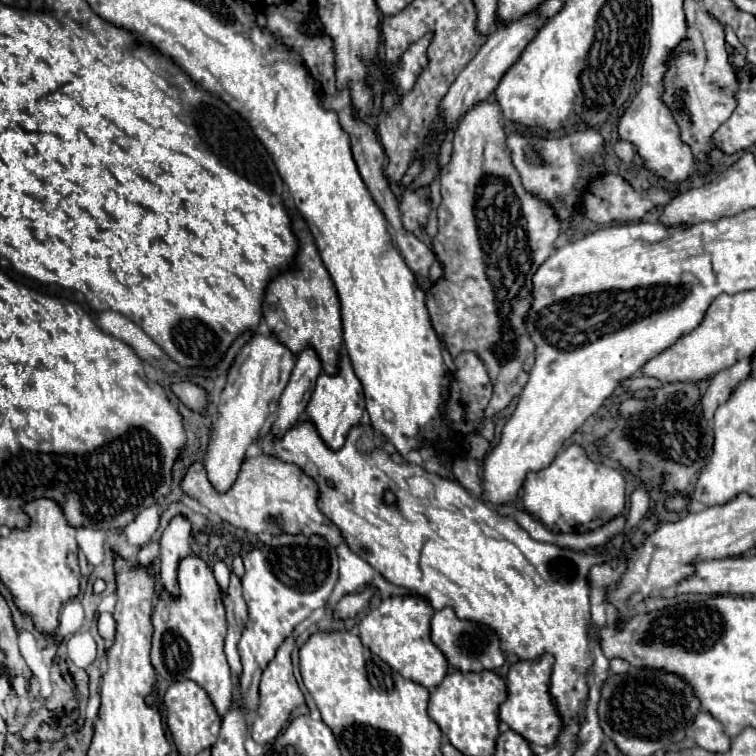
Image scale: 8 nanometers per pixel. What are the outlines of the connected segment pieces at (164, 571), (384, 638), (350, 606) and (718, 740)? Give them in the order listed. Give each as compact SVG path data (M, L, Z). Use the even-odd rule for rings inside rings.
M176 516L172 518L172 522L168 524L168 528L164 530L162 538L160 538L160 584L162 588L172 596L178 598L180 590L178 590L178 564L180 560L184 560L186 556L190 556L190 522L184 516Z
M390 596L372 608L360 622L362 644L378 654L392 670L404 678L434 690L448 672L446 656L430 640L430 620L434 608L422 596Z
M368 588L362 594L342 596L340 602L334 606L334 616L336 618L354 618L356 614L360 614L360 612L364 612L368 608L372 596L374 596L374 590L372 588Z
M698 712L694 722L692 722L692 732L694 732L694 742L708 750L708 752L726 752L730 748L730 738L724 736L722 724L708 716L708 712Z

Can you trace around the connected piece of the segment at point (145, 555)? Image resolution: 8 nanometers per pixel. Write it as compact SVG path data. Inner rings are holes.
M150 542L146 544L144 548L140 548L136 560L134 560L134 566L140 566L140 568L146 568L154 562L154 558L158 556L158 542Z

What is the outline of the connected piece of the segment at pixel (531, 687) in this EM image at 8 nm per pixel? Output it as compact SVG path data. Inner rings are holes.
M540 656L534 662L520 660L510 666L506 676L506 700L498 708L500 722L506 722L514 732L518 732L524 740L536 746L552 746L556 740L556 732L560 732L560 716L556 716L556 708L552 708L552 698L548 696L548 680L552 674L552 656Z

